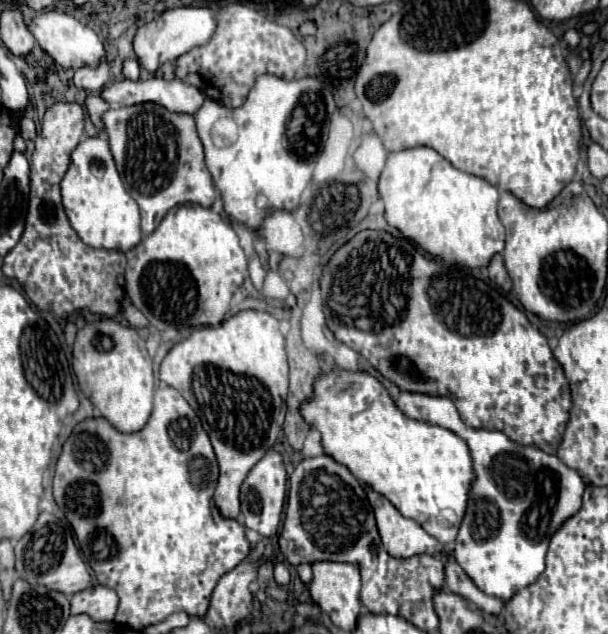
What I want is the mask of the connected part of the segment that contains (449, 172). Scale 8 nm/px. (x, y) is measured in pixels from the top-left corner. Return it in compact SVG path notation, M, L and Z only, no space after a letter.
M429 147L391 153L379 177L379 197L385 203L385 219L391 227L449 265L479 269L503 253L505 229L497 217L497 187L455 169Z

